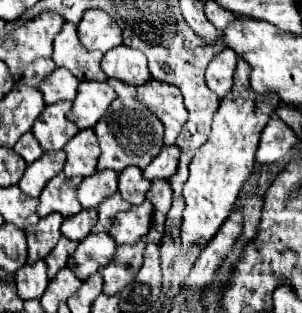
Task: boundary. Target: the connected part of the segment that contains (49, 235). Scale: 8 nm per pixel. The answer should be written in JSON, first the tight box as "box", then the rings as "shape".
{"box":[27,213,63,263],"shape":[[[51,213],[43,219],[39,219],[37,225],[27,227],[27,247],[29,247],[29,257],[27,263],[35,263],[39,259],[45,259],[47,253],[51,253],[51,249],[55,247],[55,243],[61,237],[59,225],[61,225],[63,217],[59,213]]]}

